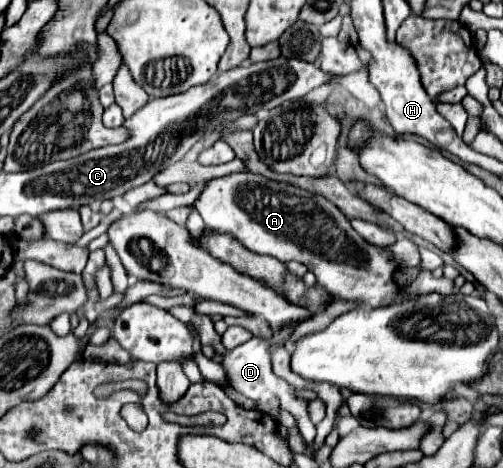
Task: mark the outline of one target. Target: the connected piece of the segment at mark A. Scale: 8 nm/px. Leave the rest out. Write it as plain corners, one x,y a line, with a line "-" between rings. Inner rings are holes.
243,171
205,181
195,209
203,217
207,231
227,233
249,251
271,255
281,263
299,261
315,273
321,287
343,299
359,299
363,305
391,305
401,301
399,287
391,283
395,263
389,253
361,241
339,207
323,195
287,181

